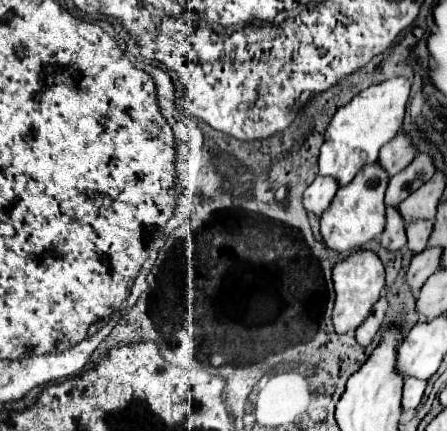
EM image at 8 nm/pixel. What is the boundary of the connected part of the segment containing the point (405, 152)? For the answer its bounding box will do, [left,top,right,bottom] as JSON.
[379,133,415,177]

